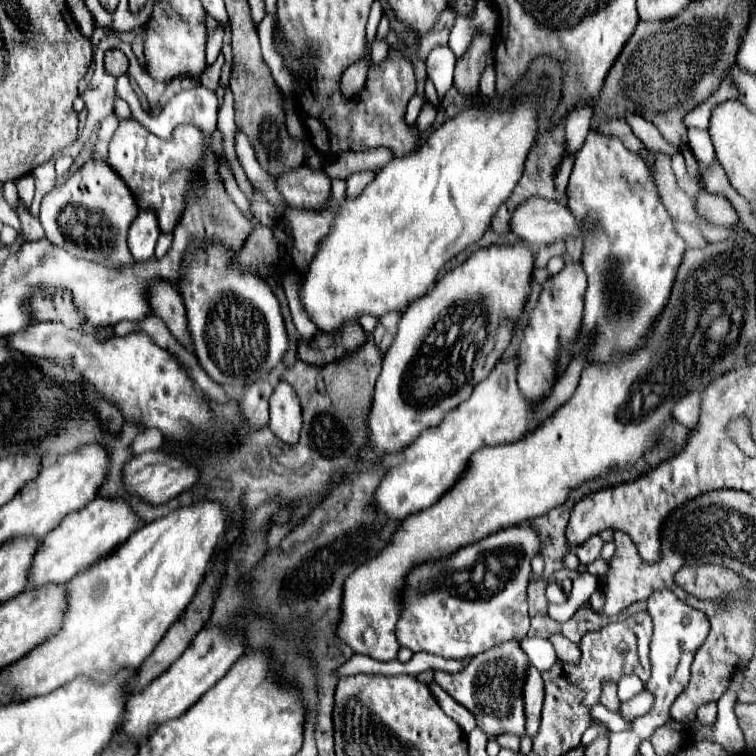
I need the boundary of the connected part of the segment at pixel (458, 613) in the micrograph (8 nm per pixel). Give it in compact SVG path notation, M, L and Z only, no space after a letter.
M516 525L508 529L500 529L484 537L474 545L464 545L462 549L418 563L404 581L400 591L402 611L396 623L396 639L400 645L408 647L412 653L432 653L444 659L470 659L478 653L484 653L504 641L524 639L530 627L528 605L526 605L526 587L530 577L530 559L540 551L540 537L532 527Z

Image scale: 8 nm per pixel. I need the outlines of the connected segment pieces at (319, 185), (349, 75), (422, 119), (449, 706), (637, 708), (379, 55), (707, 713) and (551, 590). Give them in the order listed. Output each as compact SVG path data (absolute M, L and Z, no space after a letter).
M292 169L276 183L282 201L290 209L322 209L330 201L330 179L322 169Z
M362 59L354 65L350 65L344 75L342 75L342 91L346 95L354 95L358 89L362 89L366 81L366 69L368 69L368 59Z
M432 105L424 107L424 109L422 109L422 113L420 113L420 117L418 117L418 121L416 121L418 131L426 131L426 129L432 125L432 121L434 121L436 113L438 113L438 107L432 107Z
M430 683L430 691L432 691L432 695L436 697L436 701L438 701L438 705L442 707L442 711L444 711L450 719L454 719L466 733L470 733L470 731L476 727L472 713L468 713L466 707L462 707L460 703L456 703L456 701L454 701L446 691L442 691L436 683Z
M640 691L634 699L630 699L628 703L622 703L620 705L620 715L624 721L632 721L640 715L646 715L650 709L652 709L652 693L650 691Z
M374 37L374 41L372 41L372 47L370 47L370 55L372 55L372 59L374 59L374 63L378 63L378 61L382 61L386 55L388 55L388 43L386 43L386 39L378 39L378 37Z
M706 703L706 705L702 705L702 707L698 709L698 713L696 713L696 719L698 719L700 723L704 723L704 725L712 725L714 719L716 719L716 703Z
M548 583L548 587L546 587L546 597L548 597L548 601L552 601L552 603L564 603L568 597L566 597L566 593L562 591L562 587L558 585L558 583Z

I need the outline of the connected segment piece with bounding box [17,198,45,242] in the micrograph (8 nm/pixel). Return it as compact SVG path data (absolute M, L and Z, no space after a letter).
M20 198L18 199L17 212L22 222L21 227L23 231L21 237L25 242L36 241L45 236L44 229L39 219L28 214Z

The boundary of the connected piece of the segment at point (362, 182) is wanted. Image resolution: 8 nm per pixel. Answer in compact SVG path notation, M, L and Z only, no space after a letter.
M360 171L346 177L346 197L356 197L374 179L374 171Z

